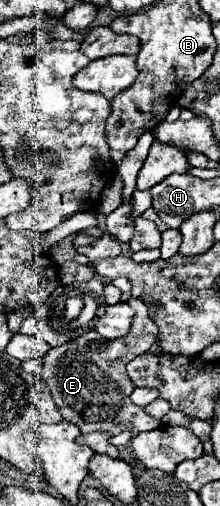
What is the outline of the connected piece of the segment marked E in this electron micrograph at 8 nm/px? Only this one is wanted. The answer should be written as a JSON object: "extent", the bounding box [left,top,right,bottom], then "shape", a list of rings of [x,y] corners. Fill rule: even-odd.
{"extent":[40,297,162,436],"shape":[[[131,297],[128,304],[134,308],[136,314],[124,338],[104,340],[98,332],[90,330],[76,340],[70,340],[58,348],[50,348],[50,352],[44,358],[40,376],[50,388],[62,418],[78,424],[82,434],[94,430],[110,432],[112,436],[124,430],[138,434],[144,430],[154,430],[162,424],[160,420],[154,420],[144,412],[144,408],[138,408],[130,400],[134,384],[130,384],[130,378],[126,376],[126,364],[138,354],[150,350],[150,346],[158,338],[158,326],[150,318],[148,308],[142,300]]]}

